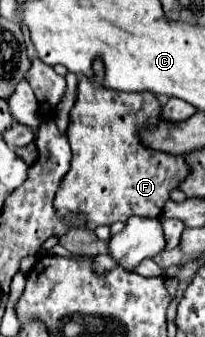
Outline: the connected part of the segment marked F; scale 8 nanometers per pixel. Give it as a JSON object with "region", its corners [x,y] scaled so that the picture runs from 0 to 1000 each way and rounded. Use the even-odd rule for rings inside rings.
{"region":[[[493,169],[454,181],[454,228],[395,228],[376,258],[376,300],[346,323],[327,407],[356,448],[346,501],[298,537],[298,555],[268,579],[268,620],[307,644],[337,626],[405,626],[424,638],[424,680],[463,680],[483,668],[551,668],[571,656],[620,662],[629,644],[776,644],[795,632],[805,596],[834,591],[834,567],[873,561],[883,537],[912,531],[922,490],[883,460],[834,460],[795,448],[756,448],[688,418],[688,389],[707,377],[756,377],[785,341],[785,306],[756,276],[600,276],[561,264],[502,258],[512,199]]]}

